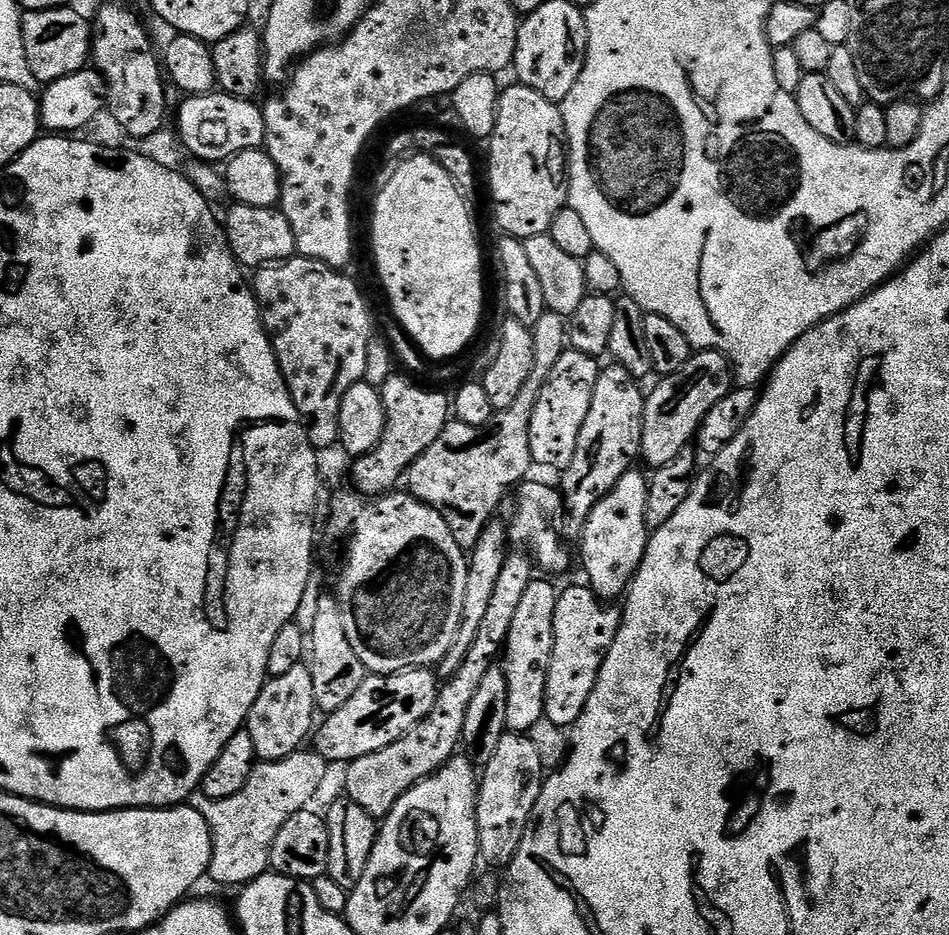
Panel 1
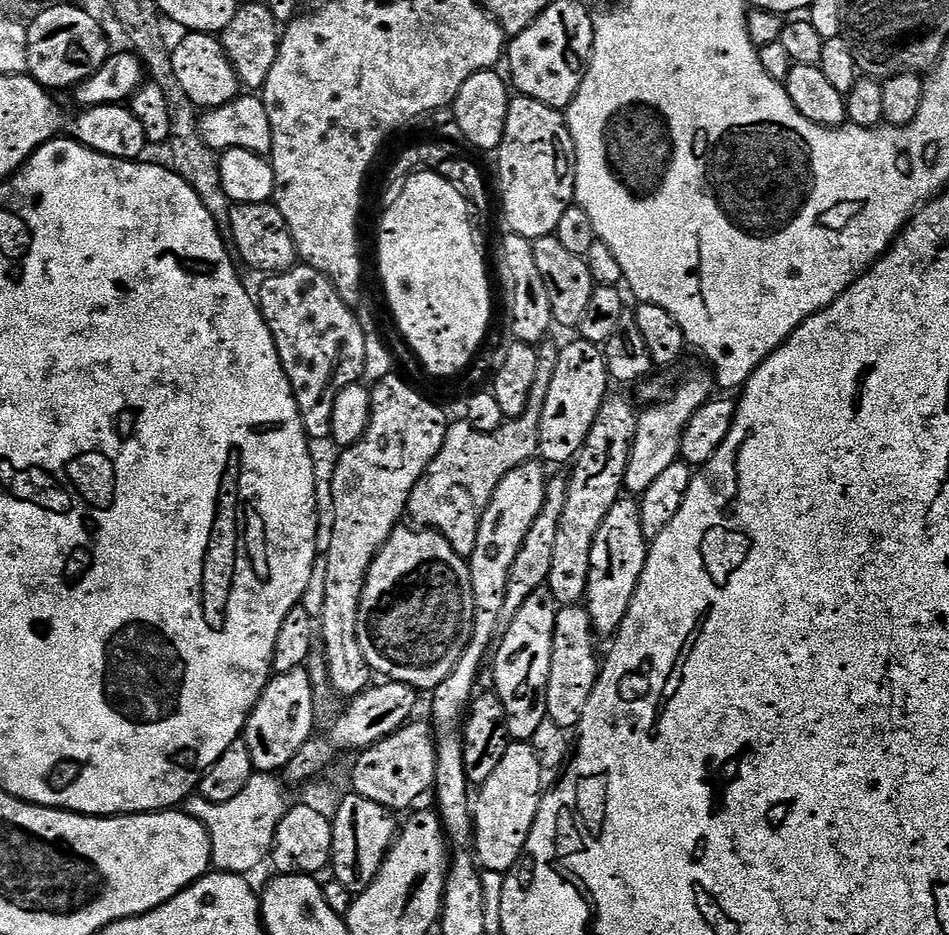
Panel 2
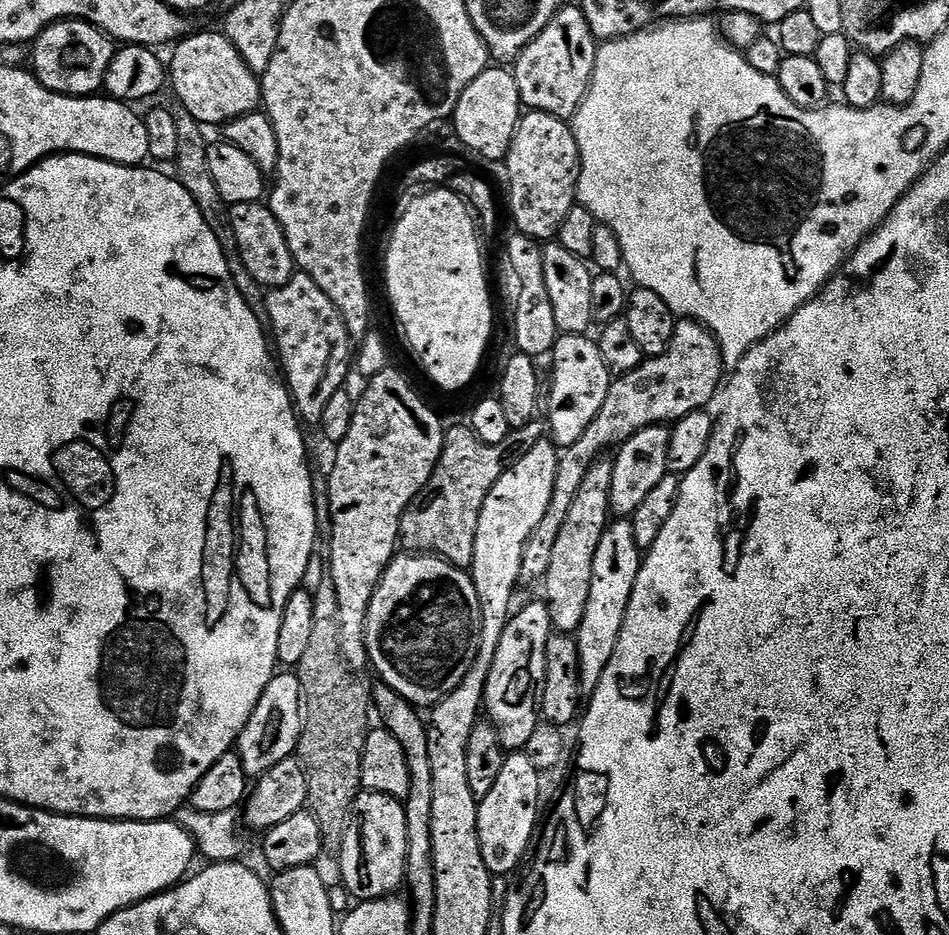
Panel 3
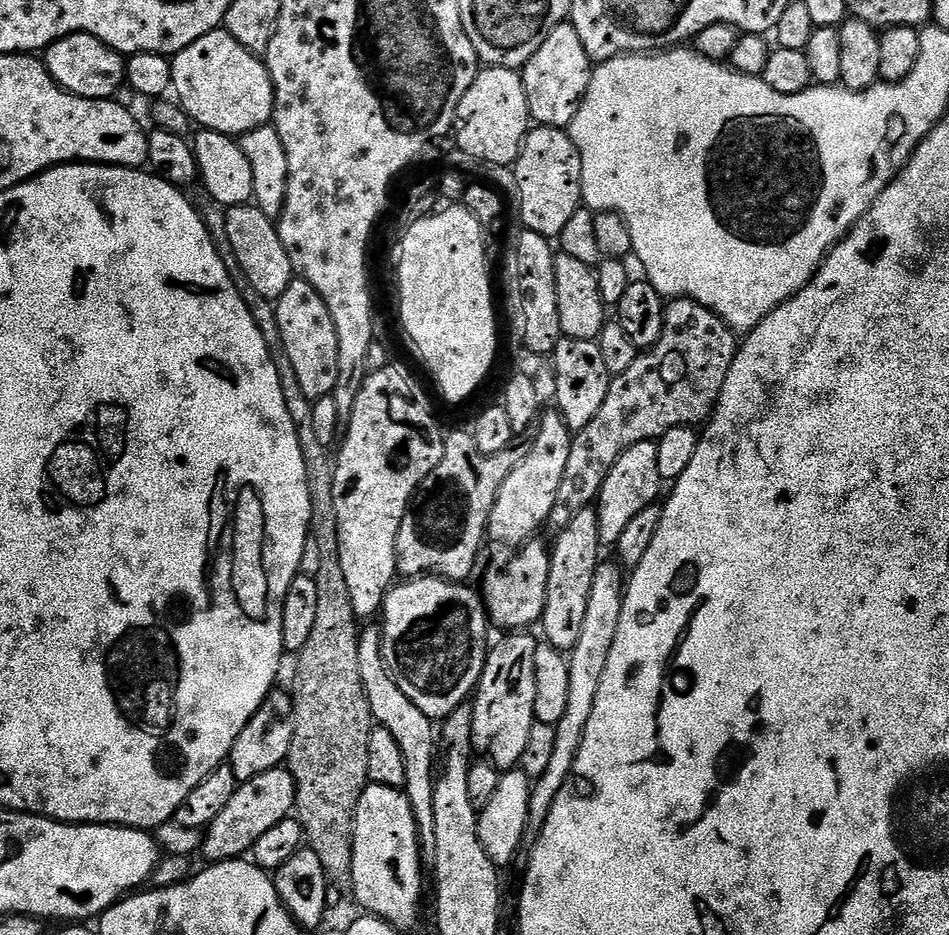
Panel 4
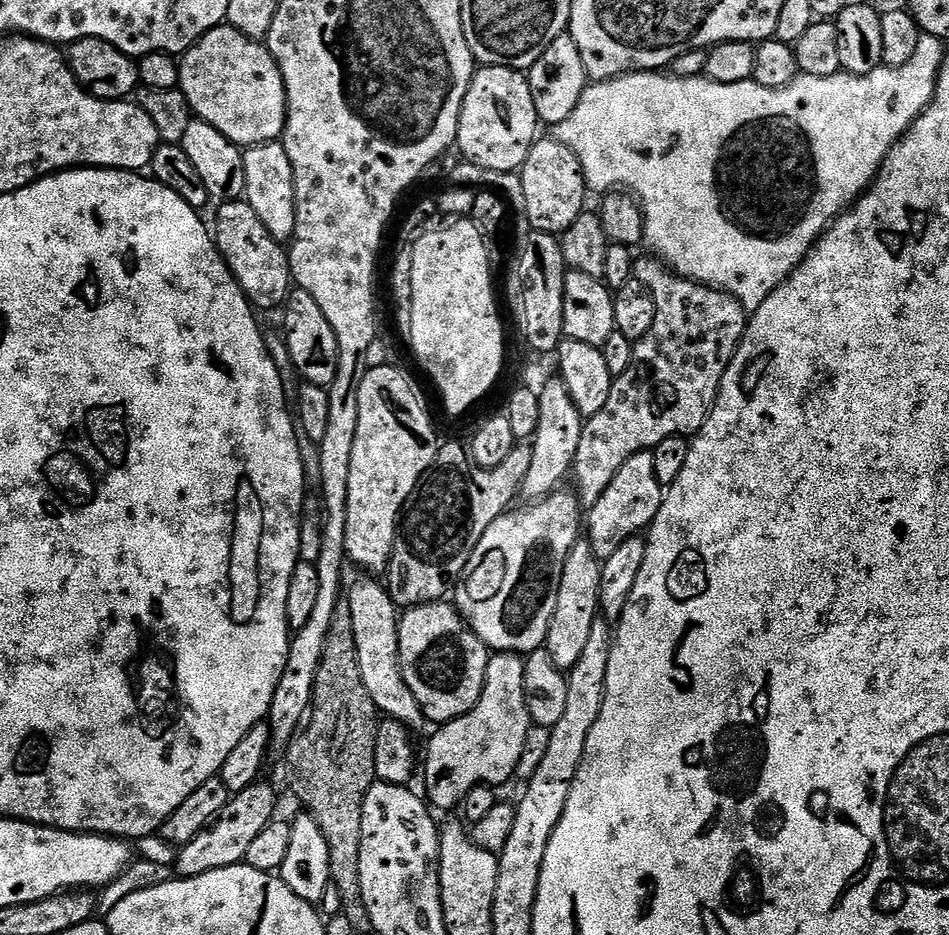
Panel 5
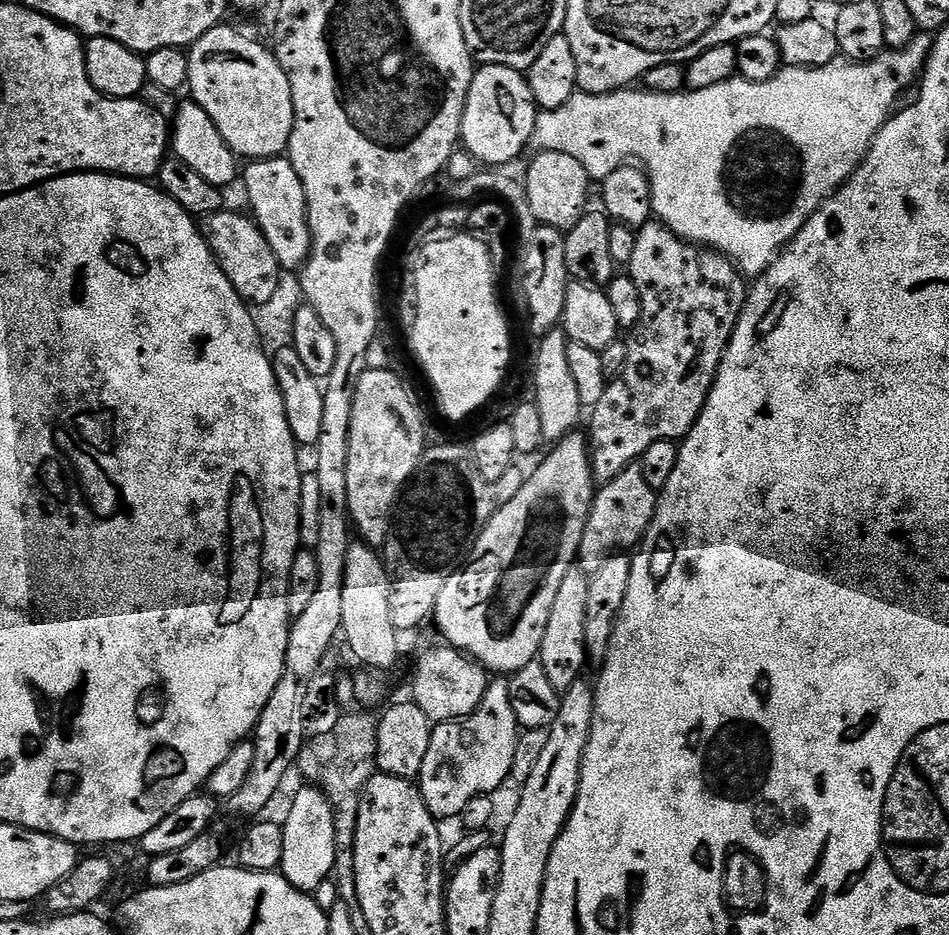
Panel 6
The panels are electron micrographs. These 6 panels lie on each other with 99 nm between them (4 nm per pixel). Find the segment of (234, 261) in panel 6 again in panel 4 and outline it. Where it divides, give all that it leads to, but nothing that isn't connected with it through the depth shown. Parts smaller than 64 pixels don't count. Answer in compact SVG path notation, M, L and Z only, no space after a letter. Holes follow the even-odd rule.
M255 203L239 204L224 213L224 238L227 251L232 251L232 256L236 259L241 274L248 279L249 286L262 299L276 301L294 278L290 254L286 254L286 246L282 246L277 221L262 214Z

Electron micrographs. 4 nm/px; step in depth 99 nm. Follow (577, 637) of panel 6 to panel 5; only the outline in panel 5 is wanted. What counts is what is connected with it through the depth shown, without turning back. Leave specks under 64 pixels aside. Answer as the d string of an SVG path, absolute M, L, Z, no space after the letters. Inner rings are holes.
M587 538L577 540L566 554L566 566L562 566L562 582L558 586L558 602L554 606L554 618L550 618L550 630L544 639L543 651L550 654L550 662L562 673L567 673L582 655L590 630L600 612L600 565Z

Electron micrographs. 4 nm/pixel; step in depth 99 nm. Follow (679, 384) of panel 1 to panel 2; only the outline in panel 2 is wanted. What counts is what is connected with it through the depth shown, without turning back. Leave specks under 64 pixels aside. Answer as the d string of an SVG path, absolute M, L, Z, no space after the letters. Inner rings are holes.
M711 371L696 372L688 376L676 389L672 396L664 401L653 403L639 413L636 417L636 433L630 450L630 462L626 466L624 475L624 492L628 494L643 494L650 490L650 486L659 476L670 467L675 460L680 459L680 443L682 434L686 430L686 422L694 418L694 414L705 404L713 399L714 376ZM661 403L661 404L660 404ZM653 407L653 408L652 408ZM636 492L636 493L632 493Z

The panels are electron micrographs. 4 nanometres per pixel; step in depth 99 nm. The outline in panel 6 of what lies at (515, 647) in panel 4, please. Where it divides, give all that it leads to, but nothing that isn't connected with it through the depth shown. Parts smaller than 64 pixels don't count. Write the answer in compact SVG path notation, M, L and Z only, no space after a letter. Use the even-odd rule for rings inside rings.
M504 678L489 683L477 712L459 722L437 723L418 777L418 787L430 814L440 822L451 816L459 817L466 810L466 802L496 794L504 783L509 783L521 731L514 712L512 689Z

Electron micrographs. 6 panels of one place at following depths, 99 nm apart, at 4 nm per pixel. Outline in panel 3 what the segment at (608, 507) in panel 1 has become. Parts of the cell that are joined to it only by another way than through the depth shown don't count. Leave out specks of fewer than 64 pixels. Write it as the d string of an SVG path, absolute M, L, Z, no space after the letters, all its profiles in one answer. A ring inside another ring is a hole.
M624 518L613 519L602 534L602 542L598 542L594 574L590 574L590 599L586 601L582 626L578 626L574 633L581 693L590 694L596 689L610 658L614 658L614 646L618 646L622 634L622 622L626 622L626 606L630 606L630 594L634 594L634 582L638 582L641 559L642 550L634 542L631 523Z

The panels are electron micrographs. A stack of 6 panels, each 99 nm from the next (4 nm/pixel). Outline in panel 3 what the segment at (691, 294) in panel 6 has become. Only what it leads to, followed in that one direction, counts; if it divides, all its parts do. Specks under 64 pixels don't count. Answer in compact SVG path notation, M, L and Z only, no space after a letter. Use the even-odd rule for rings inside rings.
M681 319L674 330L674 338L670 338L666 354L645 359L643 364L630 370L630 374L613 379L606 394L606 402L602 402L602 410L598 410L594 422L586 426L578 442L573 442L560 452L550 506L542 522L538 522L534 534L526 538L526 550L522 550L521 585L532 584L535 580L537 583L546 574L554 542L562 530L562 522L566 522L566 513L570 511L570 505L578 494L578 486L586 476L586 470L590 470L590 466L601 459L603 452L600 451L603 448L619 449L631 436L638 434L638 430L646 430L655 424L668 426L686 418L686 414L707 409L708 403L717 399L725 376L724 359L718 342L712 337L712 331L697 320Z

